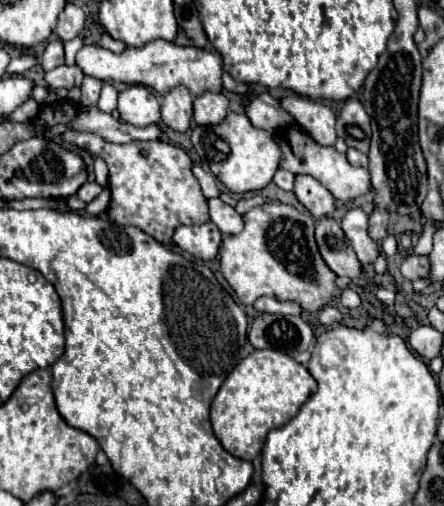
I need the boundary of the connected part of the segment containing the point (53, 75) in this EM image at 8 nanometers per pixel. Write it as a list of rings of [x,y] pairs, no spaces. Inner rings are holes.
[[[61,64],[49,72],[45,72],[45,84],[51,86],[51,88],[73,88],[73,86],[81,86],[81,80],[83,80],[83,70],[73,64],[73,66],[67,66],[67,64]]]

